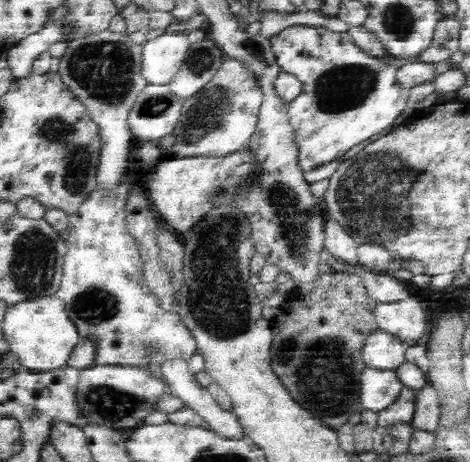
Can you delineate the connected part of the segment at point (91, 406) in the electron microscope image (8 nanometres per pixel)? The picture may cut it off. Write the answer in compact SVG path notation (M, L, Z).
M92 365L77 369L72 402L78 414L91 423L122 429L140 425L146 416L154 412L154 404L164 392L168 392L166 383L147 376L137 368Z

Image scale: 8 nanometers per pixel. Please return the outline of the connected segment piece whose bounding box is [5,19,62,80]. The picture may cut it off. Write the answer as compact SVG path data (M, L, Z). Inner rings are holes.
M61 19L56 22L48 22L36 32L26 35L26 38L18 40L12 48L8 48L5 52L8 56L8 69L12 72L14 80L26 78L31 74L32 62L44 52L48 50L51 43L60 42L59 28L61 27Z

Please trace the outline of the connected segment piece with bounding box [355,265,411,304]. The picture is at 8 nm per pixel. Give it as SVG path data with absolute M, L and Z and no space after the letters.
M359 265L355 267L355 270L356 273L364 276L367 295L373 298L377 304L398 302L399 300L404 300L411 296L403 281L398 281L396 278L372 272Z

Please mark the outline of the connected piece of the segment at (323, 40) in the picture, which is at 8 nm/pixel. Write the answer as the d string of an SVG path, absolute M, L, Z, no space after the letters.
M296 25L285 28L270 40L279 69L294 74L301 83L300 93L287 103L287 116L294 133L293 143L297 146L297 165L303 172L337 160L356 144L390 128L410 104L409 90L397 80L396 68L364 53L349 34L332 32L324 26Z

